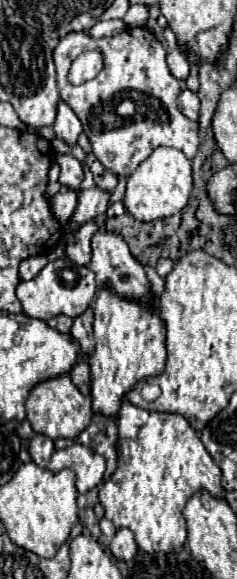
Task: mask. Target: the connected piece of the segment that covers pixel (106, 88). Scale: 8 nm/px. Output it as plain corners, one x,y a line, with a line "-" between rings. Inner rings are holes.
127,27
121,35
93,39
87,31
69,33
59,39
53,51
57,67
57,85
61,99
75,111
83,123
93,155
115,175
131,175
157,147
175,147
189,159
199,147
197,123
177,111
177,95
181,83
169,73
165,49
147,27
-
87,49
99,49
105,55
105,67
93,81
71,85
67,81
69,65

